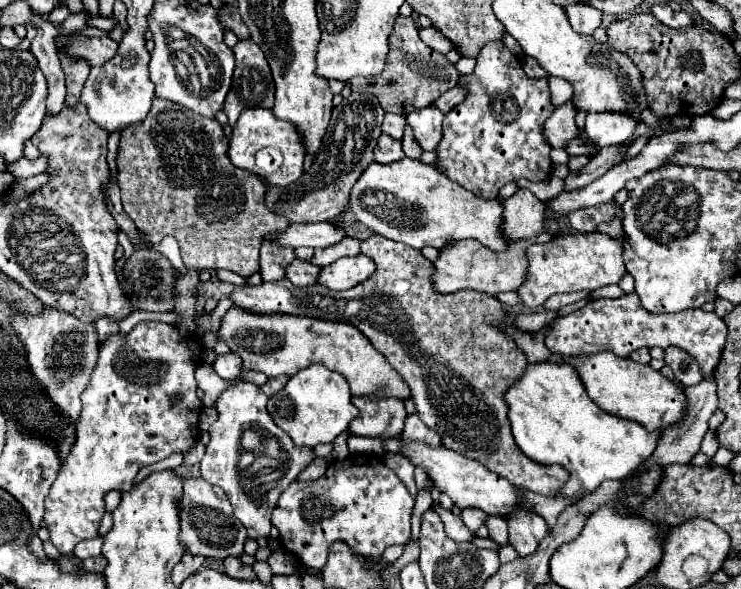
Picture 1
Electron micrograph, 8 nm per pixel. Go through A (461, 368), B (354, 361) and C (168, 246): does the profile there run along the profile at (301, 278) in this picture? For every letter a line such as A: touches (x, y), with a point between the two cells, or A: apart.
A: touches (299, 286)
B: apart
C: apart

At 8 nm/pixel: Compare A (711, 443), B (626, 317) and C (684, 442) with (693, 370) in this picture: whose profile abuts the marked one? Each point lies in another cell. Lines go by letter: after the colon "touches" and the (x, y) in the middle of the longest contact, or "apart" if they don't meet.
A: apart
B: touches (690, 354)
C: touches (694, 384)

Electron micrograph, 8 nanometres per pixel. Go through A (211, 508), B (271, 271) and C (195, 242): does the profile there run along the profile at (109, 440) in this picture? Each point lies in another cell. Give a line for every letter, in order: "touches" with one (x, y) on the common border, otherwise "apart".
A: apart
B: apart
C: touches (182, 331)

